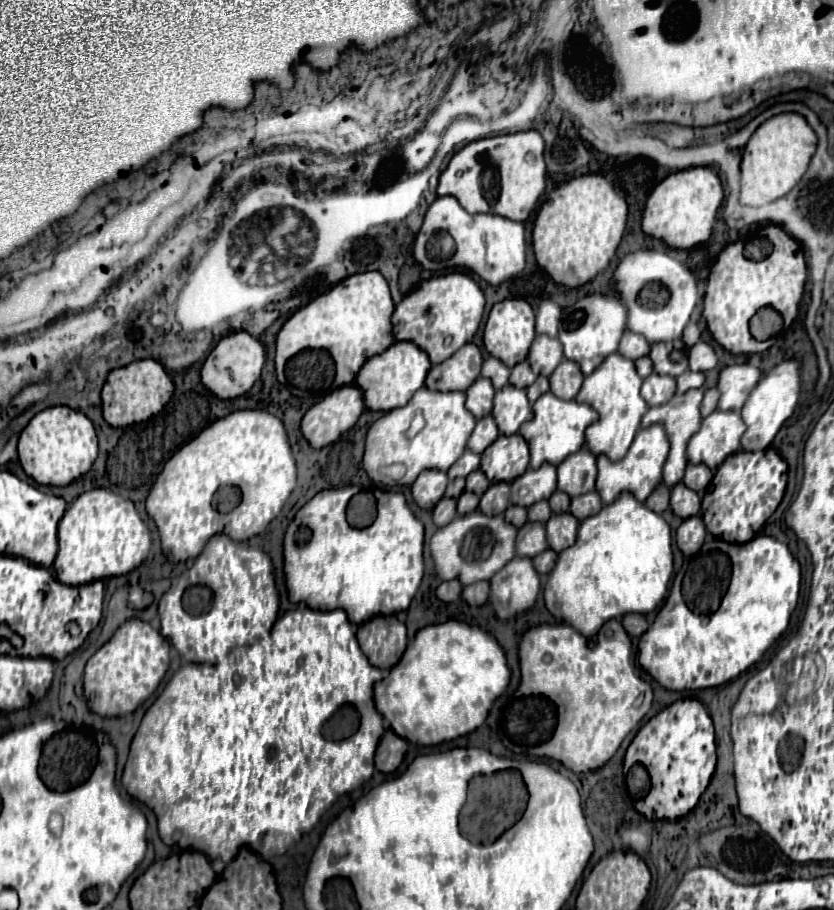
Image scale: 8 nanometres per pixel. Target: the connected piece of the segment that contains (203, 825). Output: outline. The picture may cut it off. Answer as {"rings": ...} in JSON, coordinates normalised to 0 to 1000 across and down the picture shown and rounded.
{"rings":[[[367,666],[345,670],[338,679],[331,681],[321,703],[312,703],[302,710],[295,710],[293,714],[283,714],[271,730],[223,730],[204,745],[197,760],[175,780],[170,796],[158,813],[153,837],[146,851],[146,864],[156,875],[161,875],[163,879],[173,881],[177,888],[185,890],[189,899],[192,921],[199,930],[209,934],[218,936],[237,934],[245,936],[254,947],[266,945],[269,949],[276,949],[290,932],[300,932],[317,945],[329,938],[341,938],[348,927],[360,923],[362,916],[372,914],[379,908],[384,897],[396,888],[396,884],[405,877],[405,873],[415,873],[429,866],[436,857],[446,853],[448,826],[456,815],[456,809],[460,807],[460,791],[451,782],[446,769],[448,752],[456,747],[458,738],[448,734],[434,719],[412,670],[388,673]]]}

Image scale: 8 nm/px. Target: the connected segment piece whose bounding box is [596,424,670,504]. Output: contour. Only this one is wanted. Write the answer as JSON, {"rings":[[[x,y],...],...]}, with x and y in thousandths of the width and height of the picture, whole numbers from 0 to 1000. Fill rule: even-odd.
{"rings":[[[782,466],[777,470],[765,473],[753,499],[743,508],[734,508],[727,501],[717,501],[717,525],[715,525],[715,538],[722,545],[724,554],[734,554],[746,541],[758,541],[767,552],[779,545],[779,541],[787,536],[789,530],[794,530],[794,512],[801,503],[801,481],[791,466]]]}

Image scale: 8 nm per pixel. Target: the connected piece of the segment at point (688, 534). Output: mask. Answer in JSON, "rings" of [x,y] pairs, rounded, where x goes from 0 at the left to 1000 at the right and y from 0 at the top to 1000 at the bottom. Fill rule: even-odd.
{"rings":[[[830,567],[830,569],[823,569],[813,578],[811,598],[818,604],[818,609],[830,611],[844,598],[844,589],[847,589],[847,578],[842,576],[842,569],[839,567]]]}

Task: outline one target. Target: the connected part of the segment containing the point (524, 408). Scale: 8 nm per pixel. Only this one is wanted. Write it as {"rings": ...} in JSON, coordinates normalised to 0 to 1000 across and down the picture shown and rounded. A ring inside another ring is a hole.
{"rings":[[[607,422],[602,429],[597,429],[592,435],[590,457],[600,477],[619,477],[626,464],[635,462],[638,457],[638,446],[631,437],[631,429],[616,426],[614,422]]]}

